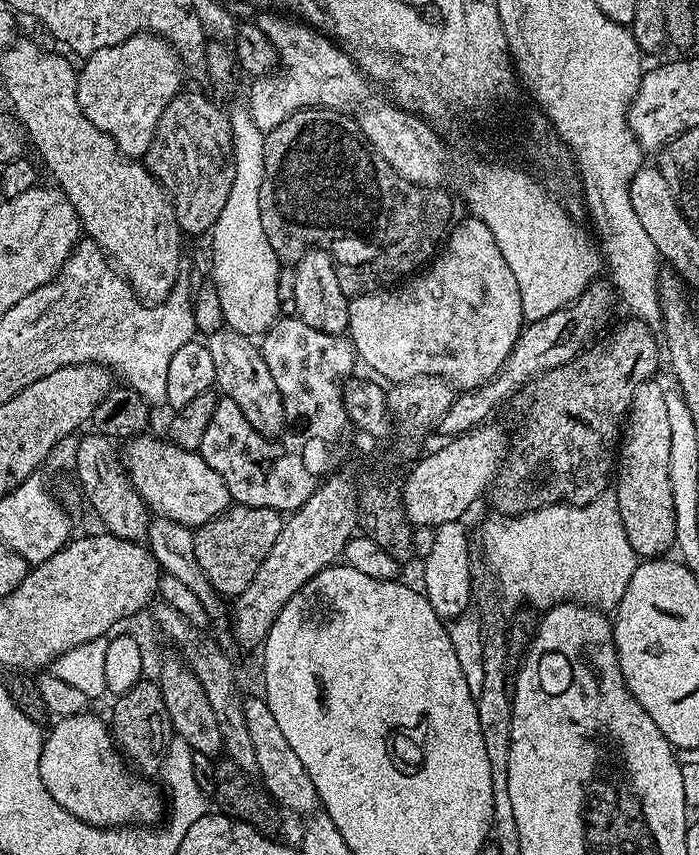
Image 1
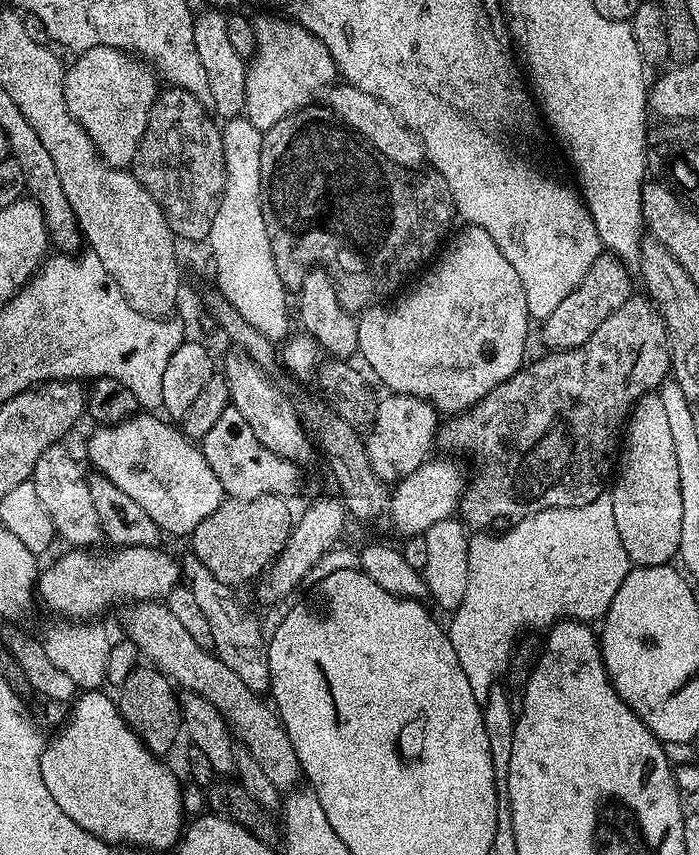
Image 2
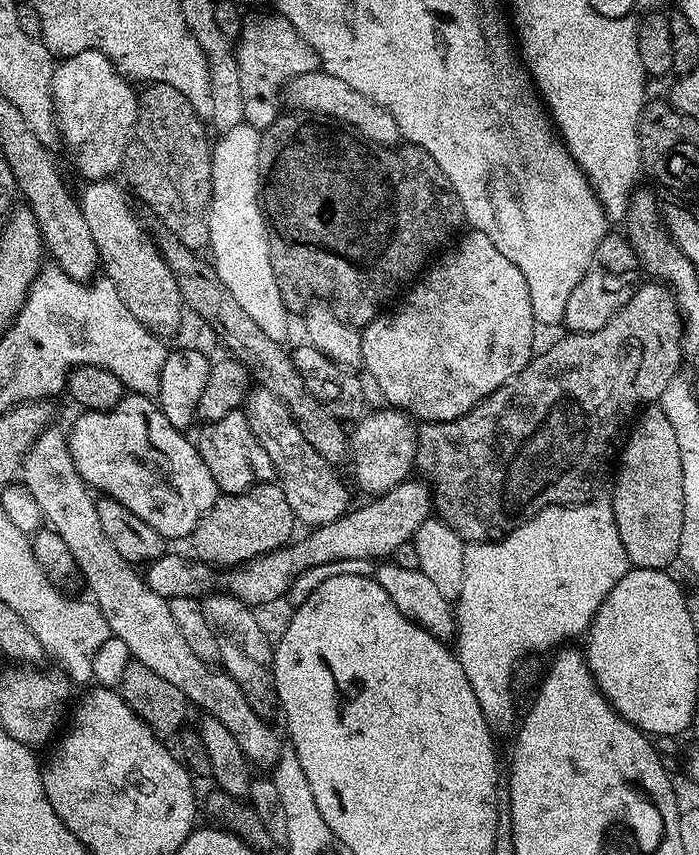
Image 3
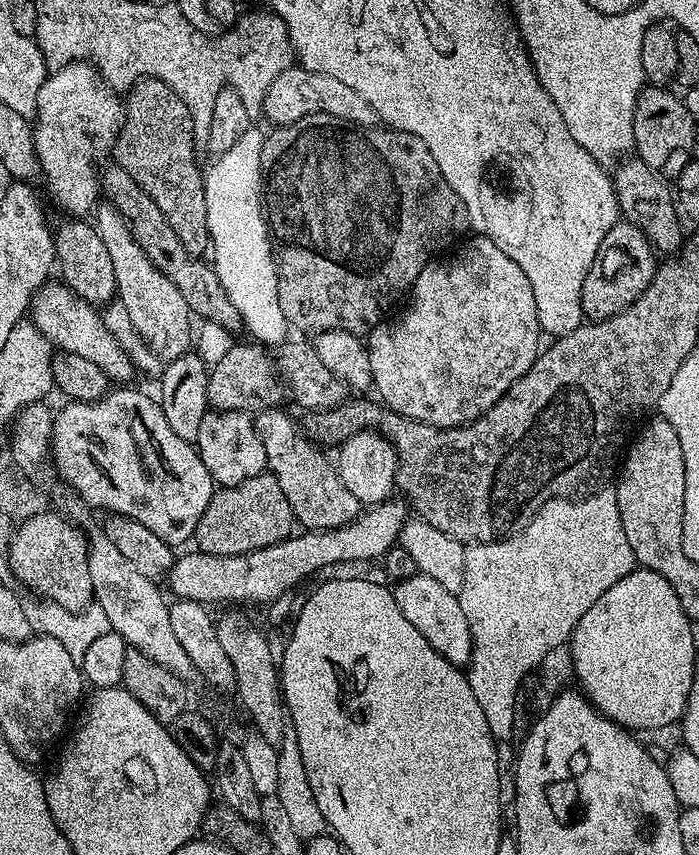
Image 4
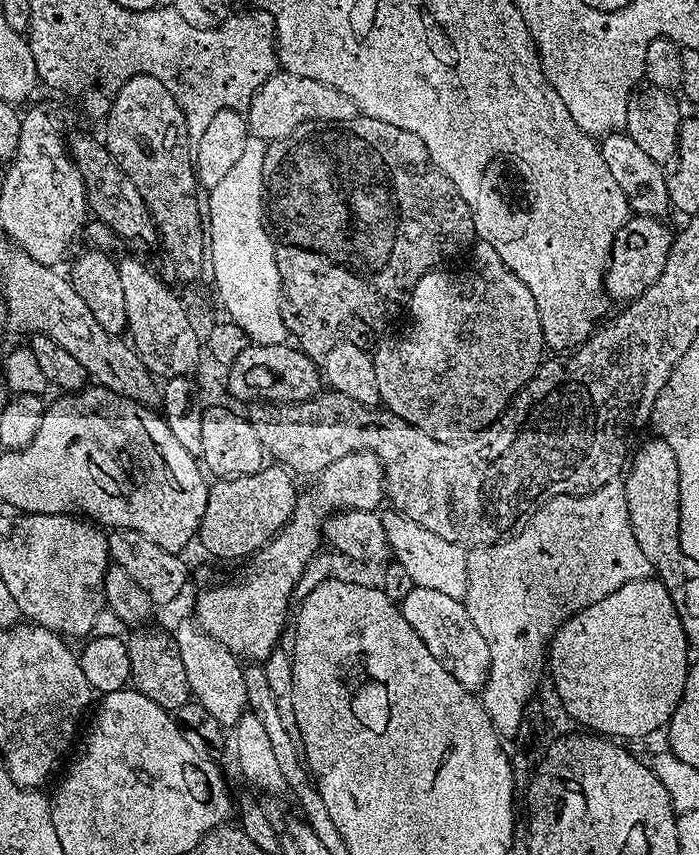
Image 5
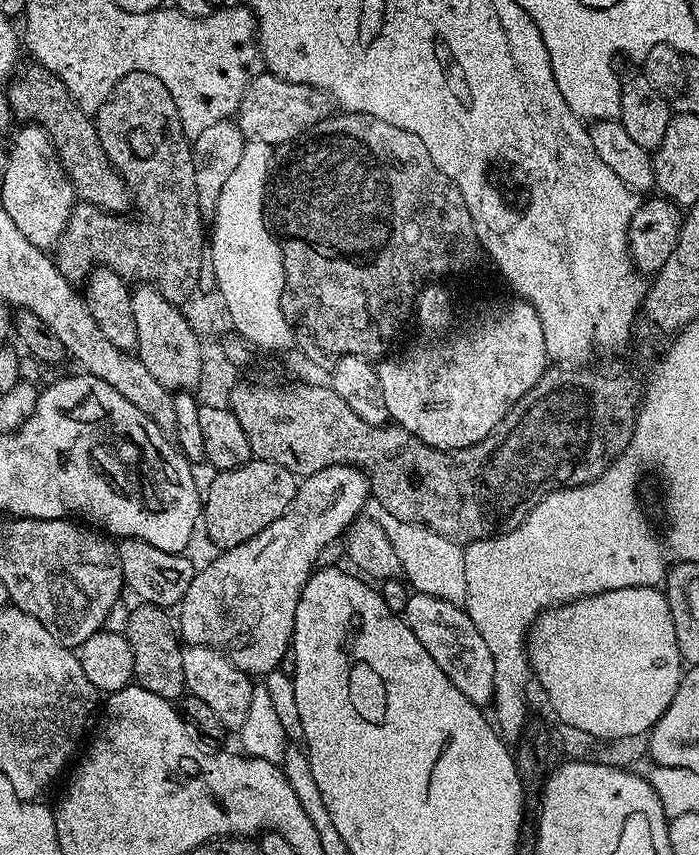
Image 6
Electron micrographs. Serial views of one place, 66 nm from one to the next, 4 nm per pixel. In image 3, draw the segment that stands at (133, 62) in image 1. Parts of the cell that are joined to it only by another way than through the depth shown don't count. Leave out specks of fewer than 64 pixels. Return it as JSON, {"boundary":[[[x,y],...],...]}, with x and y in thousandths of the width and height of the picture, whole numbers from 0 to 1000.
{"boundary":[[[142,56],[93,65],[74,81],[74,118],[89,168],[103,177],[103,192],[122,212],[147,211],[173,200],[183,167],[200,137],[200,115]]]}

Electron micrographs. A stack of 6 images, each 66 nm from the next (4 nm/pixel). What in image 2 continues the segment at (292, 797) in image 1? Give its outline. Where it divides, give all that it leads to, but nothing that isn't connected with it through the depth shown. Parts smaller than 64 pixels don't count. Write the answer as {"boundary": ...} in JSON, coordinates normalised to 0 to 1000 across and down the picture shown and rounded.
{"boundary":[[[209,702],[190,705],[185,711],[189,712],[177,725],[183,733],[180,744],[195,754],[196,764],[205,771],[207,767],[212,771],[207,773],[240,792],[247,801],[283,812],[305,823],[326,843],[342,869],[355,875],[392,919],[402,924],[422,923],[432,912],[426,882],[421,882],[421,873],[415,873],[415,863],[393,827],[382,818],[353,806],[345,793],[299,759],[283,756],[283,751],[272,746],[266,732],[249,723],[239,705]]]}

